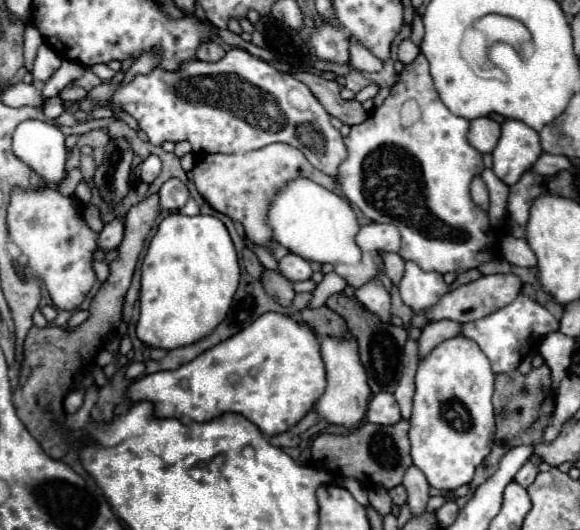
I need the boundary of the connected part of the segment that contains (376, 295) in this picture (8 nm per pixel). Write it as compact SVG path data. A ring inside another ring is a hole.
M378 279L368 281L364 287L360 287L356 291L356 299L368 309L372 311L382 323L390 323L392 311L390 311L390 295L384 291L382 283Z

